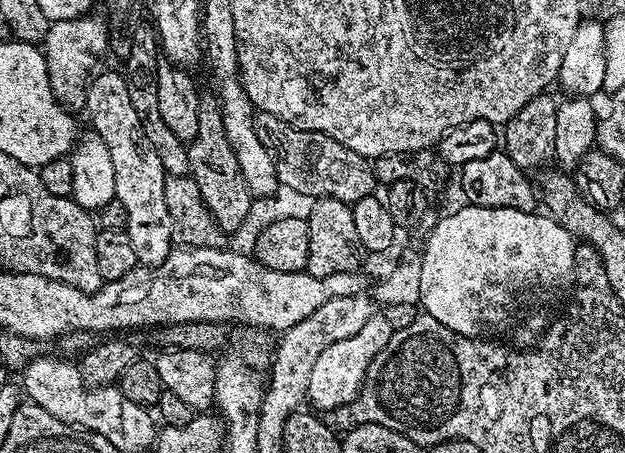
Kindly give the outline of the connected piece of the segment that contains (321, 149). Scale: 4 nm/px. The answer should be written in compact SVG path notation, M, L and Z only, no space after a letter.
M256 112L258 142L265 144L276 162L276 179L281 189L289 188L300 196L338 198L343 204L356 204L362 198L377 191L378 181L372 169L372 160L362 154L354 154L342 142L334 142L321 132L311 132L290 126L274 114Z

